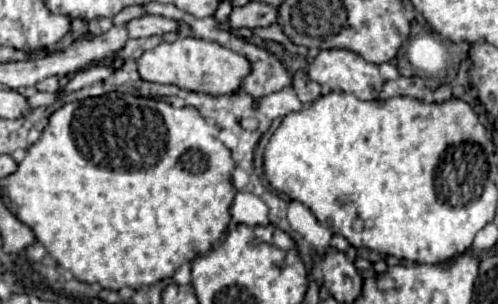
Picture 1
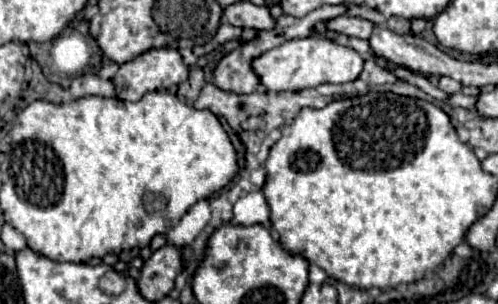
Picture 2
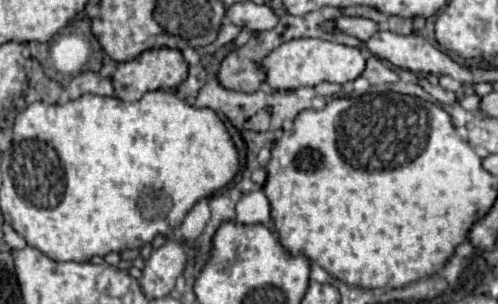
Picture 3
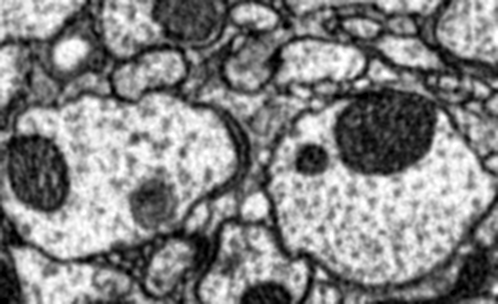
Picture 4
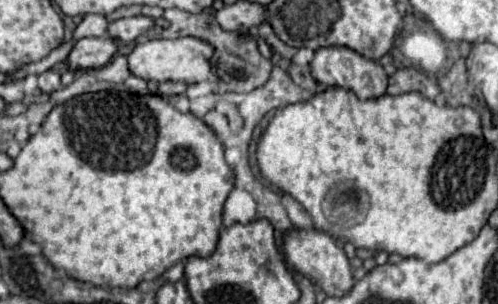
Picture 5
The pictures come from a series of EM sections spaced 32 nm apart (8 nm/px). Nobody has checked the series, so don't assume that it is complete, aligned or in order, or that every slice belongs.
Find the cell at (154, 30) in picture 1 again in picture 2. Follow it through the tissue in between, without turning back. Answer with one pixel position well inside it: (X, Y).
(360, 28)

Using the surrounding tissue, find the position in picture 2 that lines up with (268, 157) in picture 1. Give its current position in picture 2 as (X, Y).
(229, 157)

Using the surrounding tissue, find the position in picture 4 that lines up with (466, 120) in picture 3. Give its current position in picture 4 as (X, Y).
(466, 120)

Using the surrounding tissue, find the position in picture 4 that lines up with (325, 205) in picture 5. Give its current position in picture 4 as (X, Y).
(172, 205)

